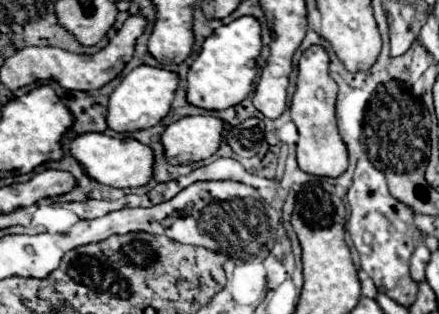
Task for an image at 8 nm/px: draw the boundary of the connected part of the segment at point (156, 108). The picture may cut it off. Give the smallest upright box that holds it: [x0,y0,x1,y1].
[107,65,179,133]

